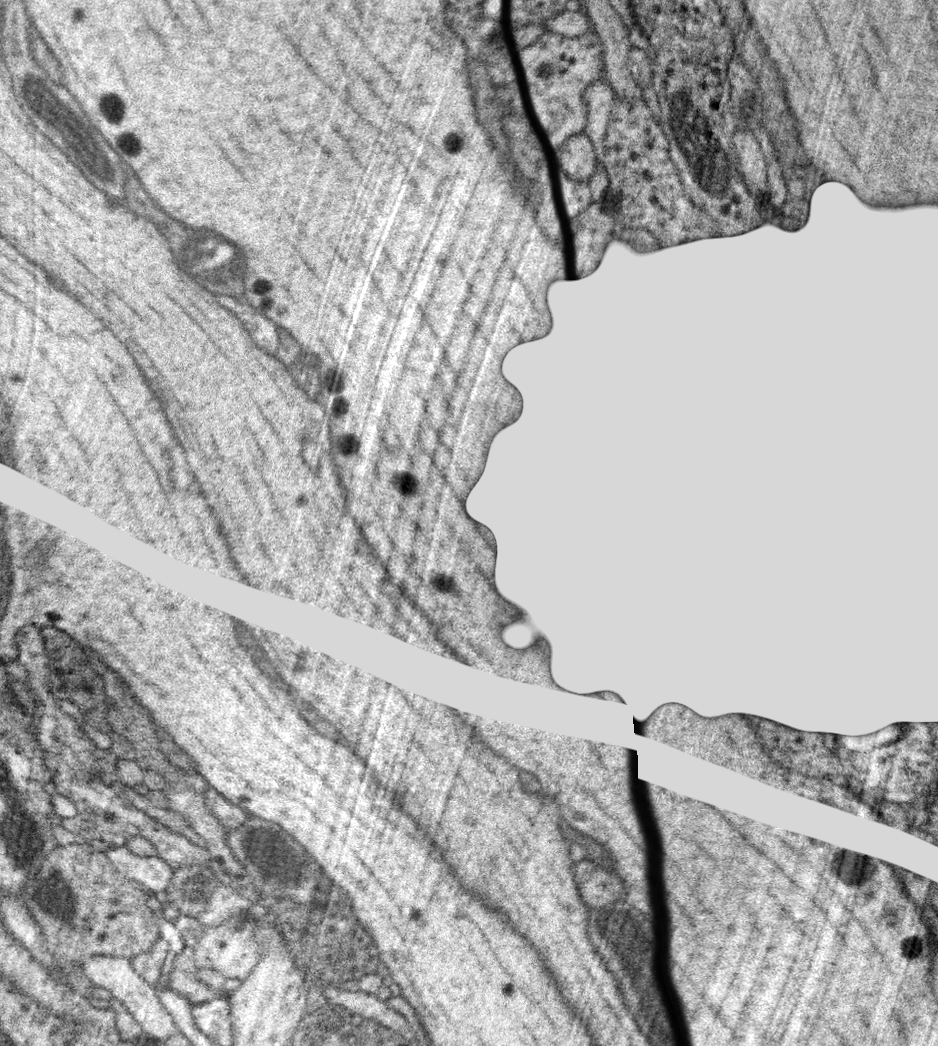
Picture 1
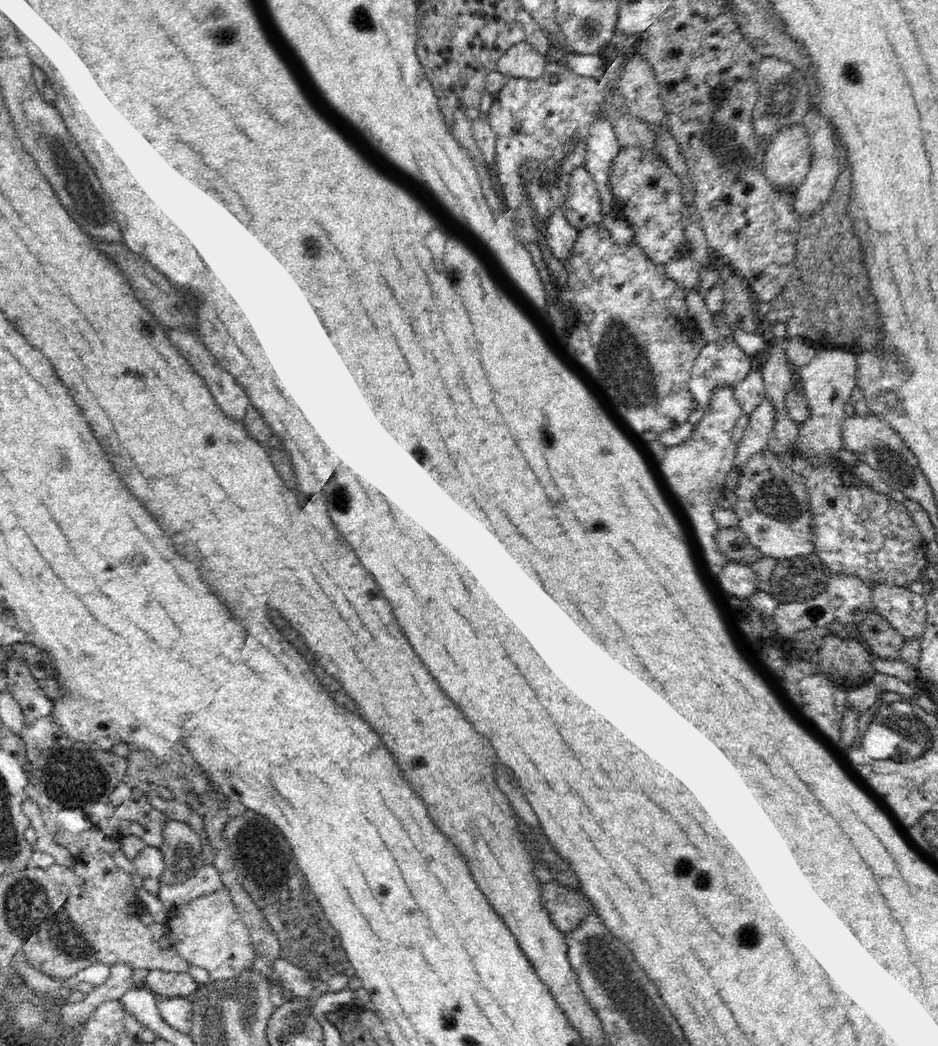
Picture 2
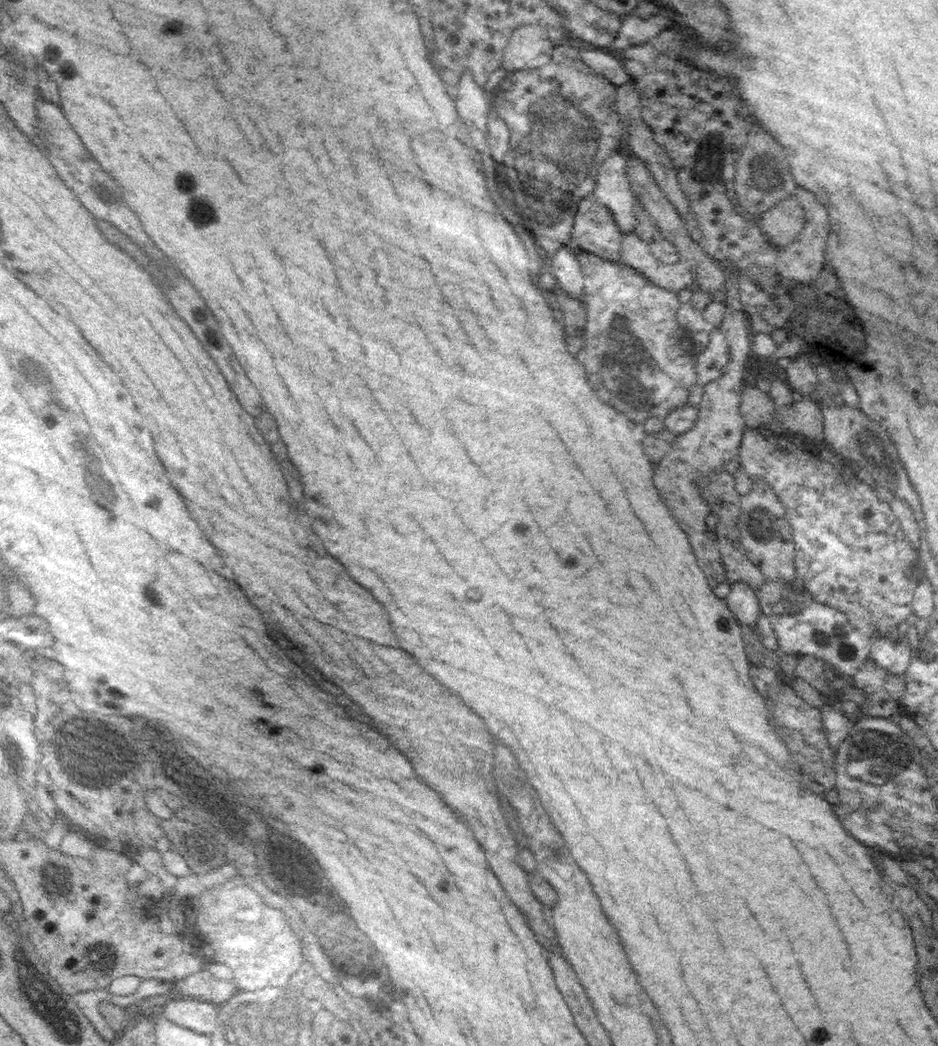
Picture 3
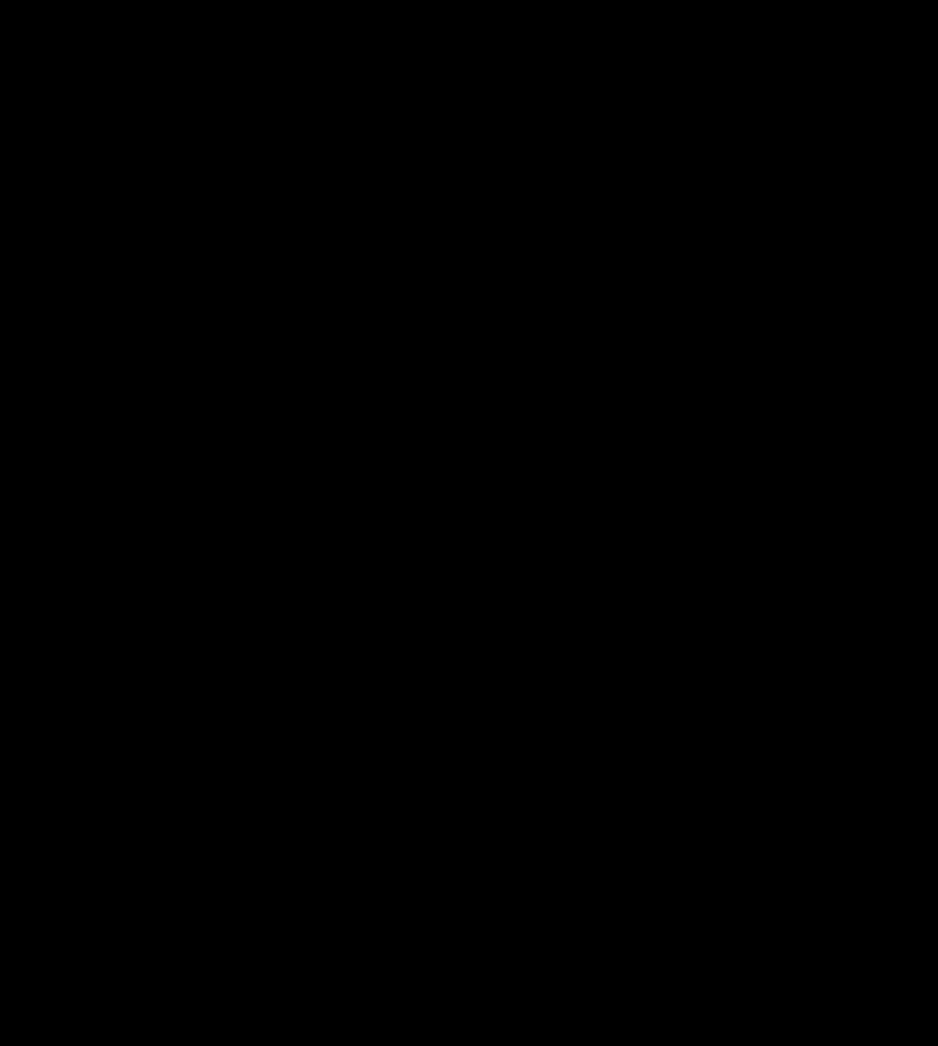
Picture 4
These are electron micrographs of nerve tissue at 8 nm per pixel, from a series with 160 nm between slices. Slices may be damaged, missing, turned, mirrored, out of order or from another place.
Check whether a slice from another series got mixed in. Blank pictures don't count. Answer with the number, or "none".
none

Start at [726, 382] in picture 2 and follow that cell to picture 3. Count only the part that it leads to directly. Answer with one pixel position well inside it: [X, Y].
[713, 362]

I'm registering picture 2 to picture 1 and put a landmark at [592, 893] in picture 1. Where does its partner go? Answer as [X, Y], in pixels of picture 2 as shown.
[582, 923]

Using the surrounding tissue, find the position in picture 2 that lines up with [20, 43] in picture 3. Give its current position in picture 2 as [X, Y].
[22, 55]

